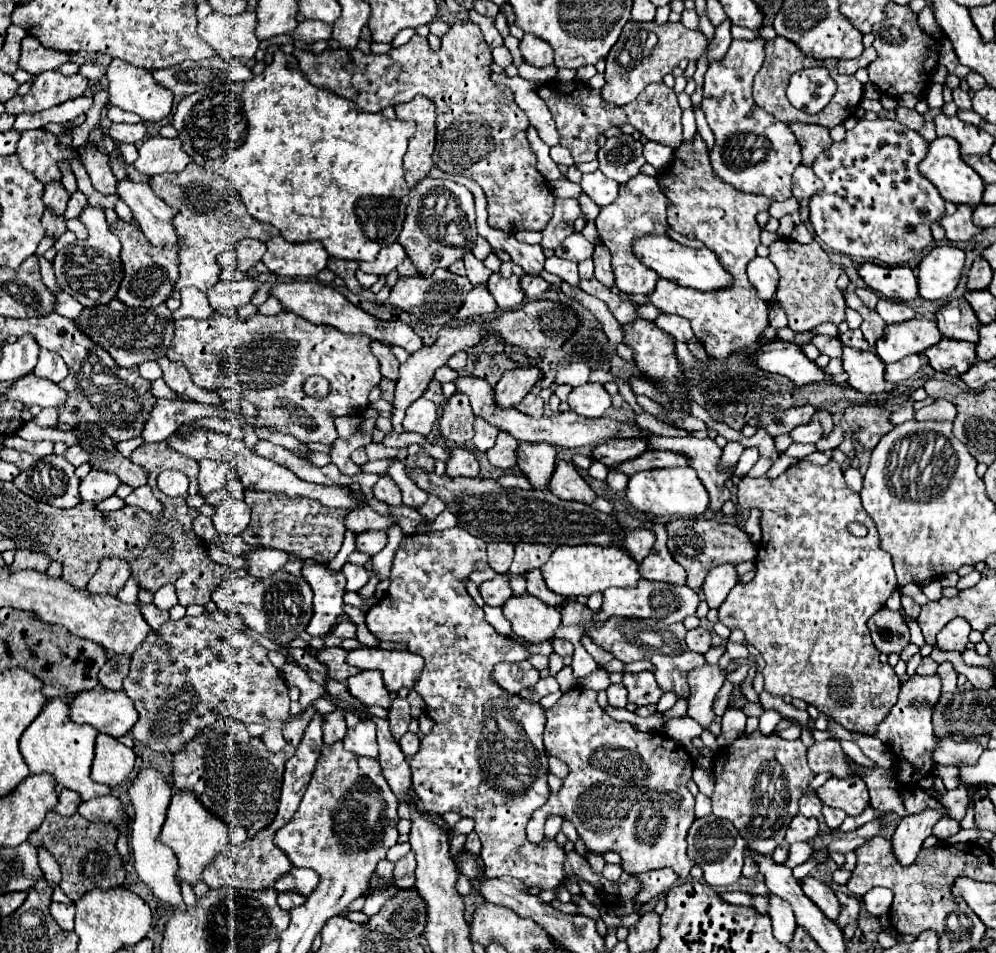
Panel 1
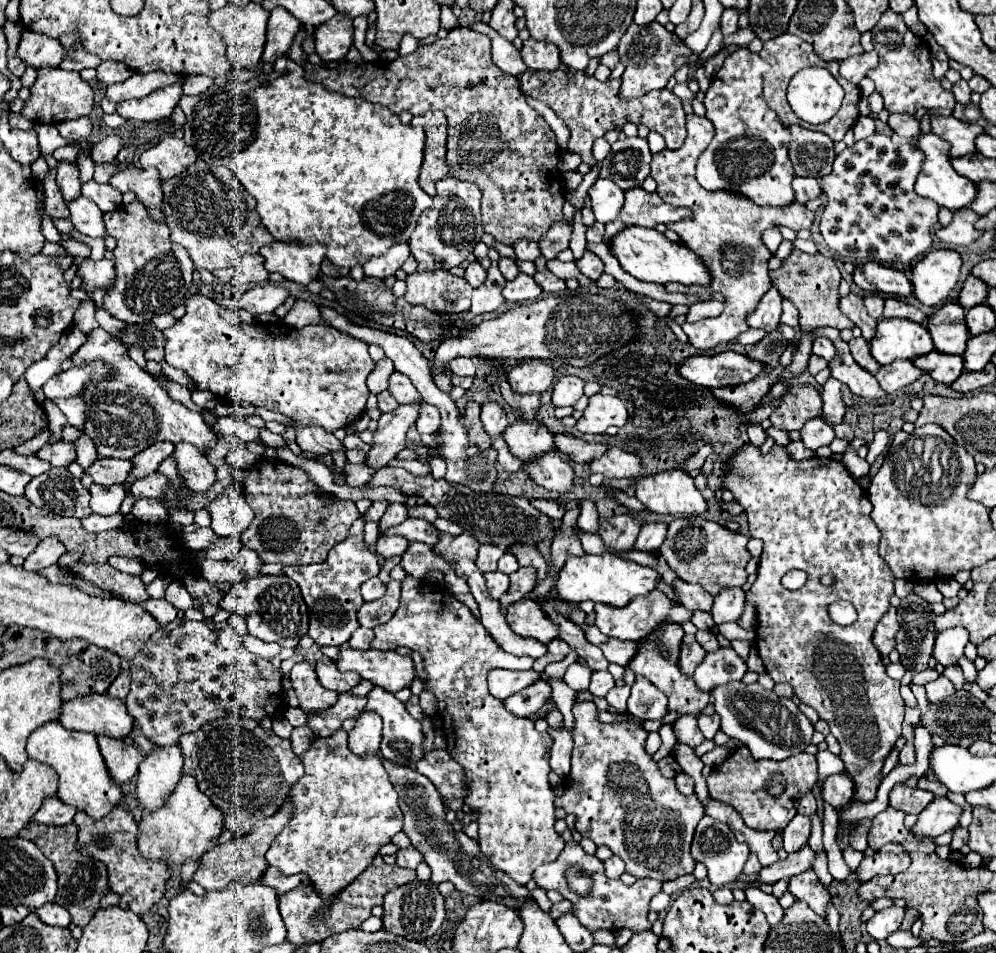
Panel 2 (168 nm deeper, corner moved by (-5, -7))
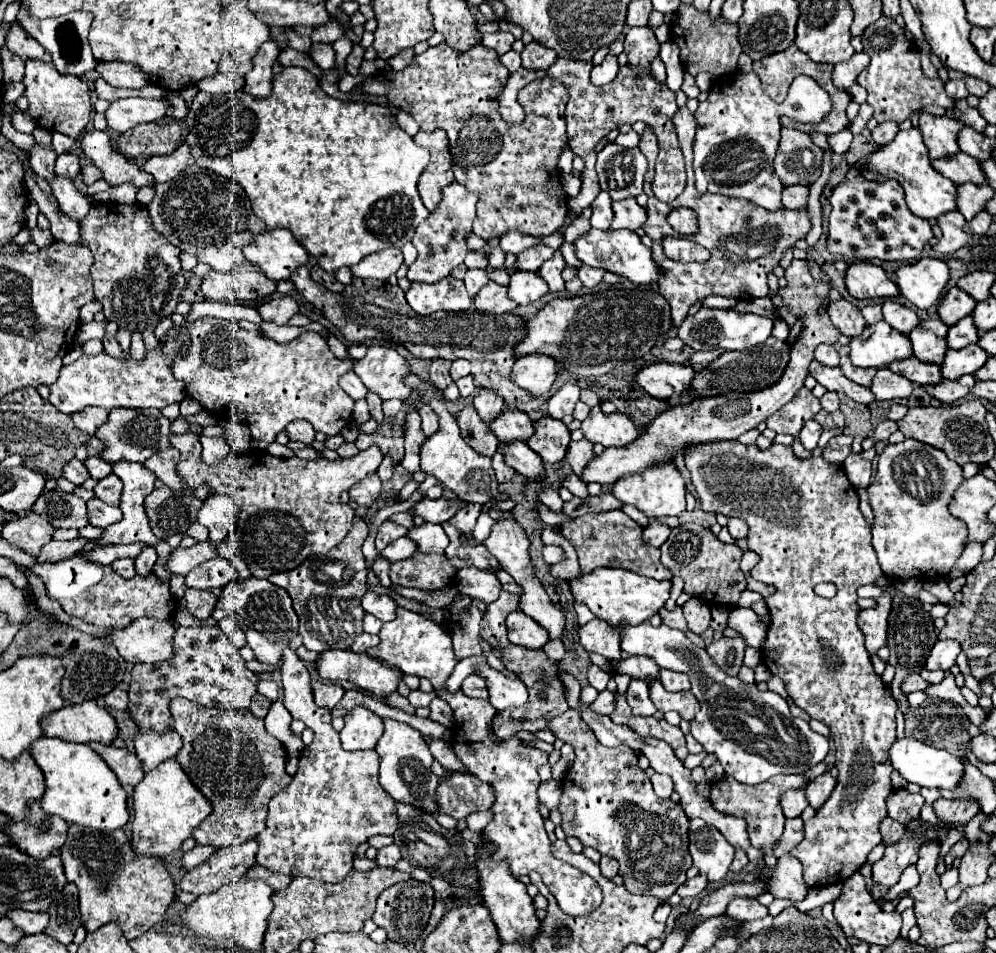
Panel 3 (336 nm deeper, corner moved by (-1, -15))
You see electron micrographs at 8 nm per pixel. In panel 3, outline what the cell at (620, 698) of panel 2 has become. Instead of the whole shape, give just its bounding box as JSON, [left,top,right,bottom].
[593,690,617,714]

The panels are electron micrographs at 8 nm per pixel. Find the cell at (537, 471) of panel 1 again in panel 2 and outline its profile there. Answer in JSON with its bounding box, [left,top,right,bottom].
[503,420,555,462]

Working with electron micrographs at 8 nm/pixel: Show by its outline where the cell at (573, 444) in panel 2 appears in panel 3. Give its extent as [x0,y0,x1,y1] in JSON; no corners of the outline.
[527,418,571,462]

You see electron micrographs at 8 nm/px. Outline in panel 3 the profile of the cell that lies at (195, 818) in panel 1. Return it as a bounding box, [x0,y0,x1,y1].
[131,760,211,856]

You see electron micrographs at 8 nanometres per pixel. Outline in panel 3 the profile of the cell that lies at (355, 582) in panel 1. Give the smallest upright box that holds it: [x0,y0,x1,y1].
[361,592,397,622]

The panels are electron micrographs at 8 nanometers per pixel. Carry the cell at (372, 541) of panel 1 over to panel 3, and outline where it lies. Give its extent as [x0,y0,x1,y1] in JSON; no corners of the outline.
[381,536,417,562]

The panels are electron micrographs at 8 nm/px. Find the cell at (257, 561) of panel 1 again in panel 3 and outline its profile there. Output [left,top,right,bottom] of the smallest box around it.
[167,540,219,574]

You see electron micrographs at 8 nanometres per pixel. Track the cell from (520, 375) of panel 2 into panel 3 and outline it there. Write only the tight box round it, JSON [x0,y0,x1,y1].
[511,356,555,396]

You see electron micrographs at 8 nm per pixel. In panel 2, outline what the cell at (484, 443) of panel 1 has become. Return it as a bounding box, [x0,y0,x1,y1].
[481,402,509,440]

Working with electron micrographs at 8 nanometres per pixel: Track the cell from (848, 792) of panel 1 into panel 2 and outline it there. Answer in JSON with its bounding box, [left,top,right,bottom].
[821,774,853,808]

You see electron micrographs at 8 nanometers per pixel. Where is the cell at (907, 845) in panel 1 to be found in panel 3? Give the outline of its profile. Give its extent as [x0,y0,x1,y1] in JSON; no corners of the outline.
[933,798,979,828]

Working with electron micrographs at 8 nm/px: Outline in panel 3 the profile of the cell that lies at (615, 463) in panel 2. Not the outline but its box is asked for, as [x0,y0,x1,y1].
[567,438,595,476]

